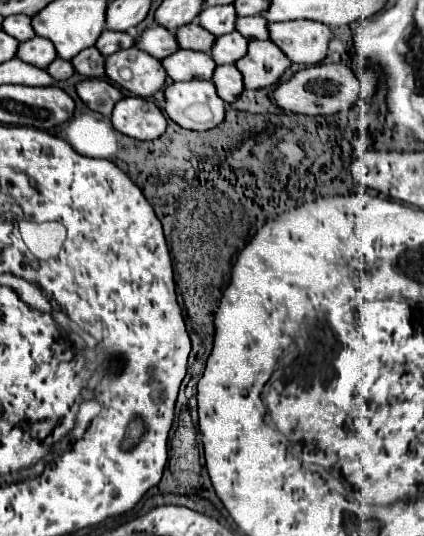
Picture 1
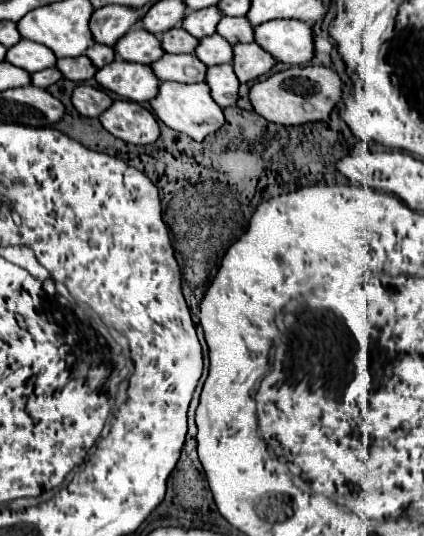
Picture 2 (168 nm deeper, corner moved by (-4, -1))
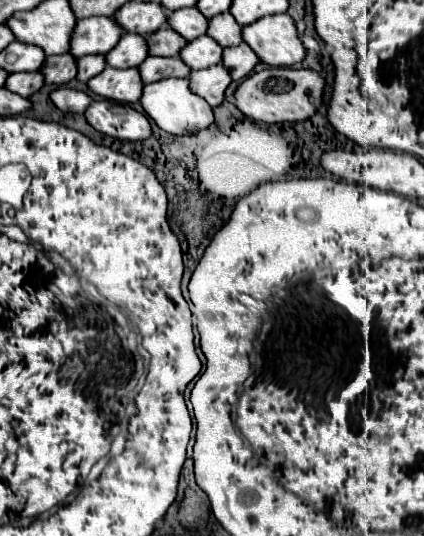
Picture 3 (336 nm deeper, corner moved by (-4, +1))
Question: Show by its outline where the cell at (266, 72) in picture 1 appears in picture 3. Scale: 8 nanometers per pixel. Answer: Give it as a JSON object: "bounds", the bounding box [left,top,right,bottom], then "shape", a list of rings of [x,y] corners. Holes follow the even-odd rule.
{"bounds":[222,43,260,81],"shape":[[[240,43],[236,47],[226,47],[224,49],[224,57],[222,57],[222,65],[228,67],[230,75],[234,81],[244,79],[246,75],[250,75],[250,71],[260,63],[258,55],[246,45]]]}

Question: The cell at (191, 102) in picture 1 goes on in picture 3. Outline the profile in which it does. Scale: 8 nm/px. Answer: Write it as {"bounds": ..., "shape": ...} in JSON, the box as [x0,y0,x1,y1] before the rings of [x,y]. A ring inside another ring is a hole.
{"bounds":[140,79,214,135],"shape":[[[162,79],[156,83],[148,83],[144,87],[140,103],[142,103],[146,115],[150,119],[154,119],[160,129],[164,129],[166,133],[172,133],[172,135],[198,133],[214,123],[212,107],[206,103],[206,99],[202,99],[200,95],[196,95],[190,89],[190,79]]]}

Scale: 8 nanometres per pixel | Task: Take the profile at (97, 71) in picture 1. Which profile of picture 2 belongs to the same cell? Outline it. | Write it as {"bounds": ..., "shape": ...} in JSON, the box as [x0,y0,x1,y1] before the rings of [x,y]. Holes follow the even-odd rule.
{"bounds":[56,55,96,81],"shape":[[[86,55],[58,59],[56,69],[62,73],[62,77],[66,77],[70,81],[86,81],[86,79],[92,79],[96,73],[96,67],[90,63],[90,59]]]}

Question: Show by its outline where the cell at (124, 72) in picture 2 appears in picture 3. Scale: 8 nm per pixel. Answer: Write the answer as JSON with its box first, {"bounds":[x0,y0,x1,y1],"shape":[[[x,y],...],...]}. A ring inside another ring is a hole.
{"bounds":[88,67,144,103],"shape":[[[106,67],[100,75],[88,81],[88,87],[100,97],[118,103],[136,103],[142,97],[144,83],[138,73],[138,67],[130,67],[130,69]]]}

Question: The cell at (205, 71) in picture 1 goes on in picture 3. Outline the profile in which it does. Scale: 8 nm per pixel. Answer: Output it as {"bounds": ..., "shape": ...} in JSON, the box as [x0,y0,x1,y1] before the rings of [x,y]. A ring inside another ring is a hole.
{"bounds":[140,57,192,83],"shape":[[[146,57],[140,65],[144,83],[154,83],[168,77],[190,77],[192,69],[180,57]]]}

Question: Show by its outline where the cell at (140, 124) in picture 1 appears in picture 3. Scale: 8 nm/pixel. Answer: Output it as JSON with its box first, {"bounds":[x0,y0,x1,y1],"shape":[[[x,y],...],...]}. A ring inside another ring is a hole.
{"bounds":[84,99,152,141],"shape":[[[110,99],[94,101],[84,115],[96,131],[116,139],[144,141],[152,135],[150,121],[144,113],[136,111],[130,105],[122,105]]]}

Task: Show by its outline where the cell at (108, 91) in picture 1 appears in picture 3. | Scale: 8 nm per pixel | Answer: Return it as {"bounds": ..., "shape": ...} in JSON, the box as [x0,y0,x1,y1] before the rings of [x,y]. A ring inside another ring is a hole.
{"bounds":[50,87,92,113],"shape":[[[60,87],[56,91],[52,91],[50,99],[54,101],[54,105],[62,111],[70,111],[70,113],[84,113],[86,107],[92,103],[92,97],[86,95],[84,91],[76,91],[76,89],[68,89],[68,87]]]}

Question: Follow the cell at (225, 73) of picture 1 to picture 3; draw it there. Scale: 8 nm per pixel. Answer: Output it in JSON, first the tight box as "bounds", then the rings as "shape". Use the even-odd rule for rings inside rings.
{"bounds":[190,65,232,107],"shape":[[[214,65],[210,69],[192,71],[190,81],[192,81],[192,89],[198,95],[202,95],[210,103],[210,107],[218,107],[224,99],[224,91],[232,83],[232,77],[224,65]]]}

